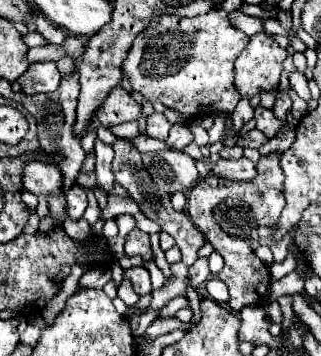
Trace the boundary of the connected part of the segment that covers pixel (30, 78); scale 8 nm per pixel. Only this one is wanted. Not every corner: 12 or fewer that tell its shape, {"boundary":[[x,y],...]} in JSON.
{"boundary":[[37,62],[17,82],[25,94],[55,92],[55,62]]}

